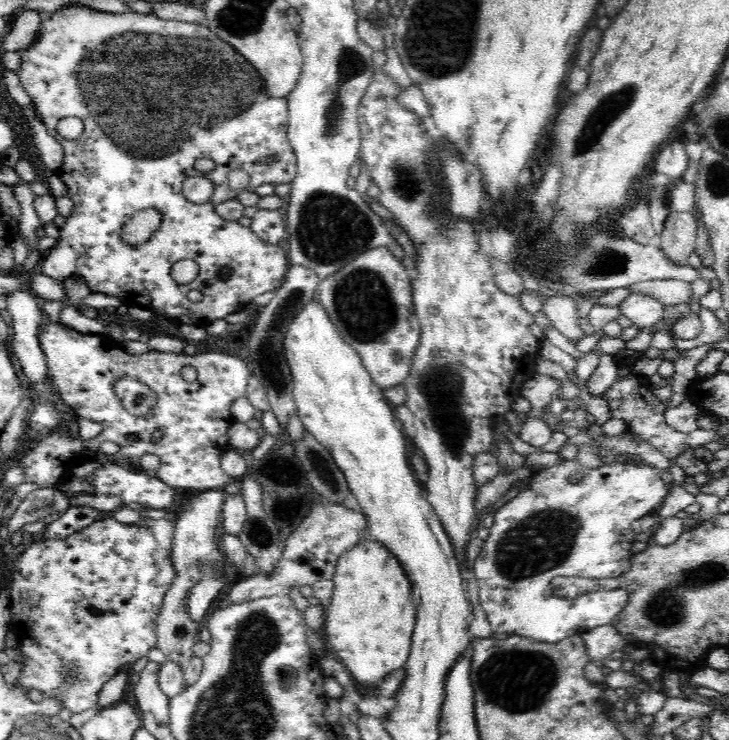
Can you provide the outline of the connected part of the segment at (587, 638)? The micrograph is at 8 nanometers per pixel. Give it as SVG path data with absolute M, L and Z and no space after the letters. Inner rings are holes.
M611 624L596 626L581 634L589 662L595 663L608 658L612 652L623 650L627 640Z

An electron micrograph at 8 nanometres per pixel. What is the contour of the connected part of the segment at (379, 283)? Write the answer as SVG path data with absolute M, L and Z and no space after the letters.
M388 247L367 250L322 279L318 299L341 338L362 358L374 384L384 390L408 379L421 327L415 316L410 278Z

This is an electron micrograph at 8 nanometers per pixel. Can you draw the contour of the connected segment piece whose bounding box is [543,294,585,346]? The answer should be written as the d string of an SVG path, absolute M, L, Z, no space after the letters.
M557 294L553 297L546 296L543 302L543 312L548 315L553 327L568 339L570 345L578 345L585 334L578 323L575 298L572 295Z

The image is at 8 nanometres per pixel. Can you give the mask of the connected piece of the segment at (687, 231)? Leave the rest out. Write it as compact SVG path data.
M671 211L669 216L666 217L662 232L657 237L657 245L666 254L666 257L672 259L678 265L685 265L688 260L688 255L694 251L696 246L696 235L698 228L696 227L696 220L692 212L677 212Z

